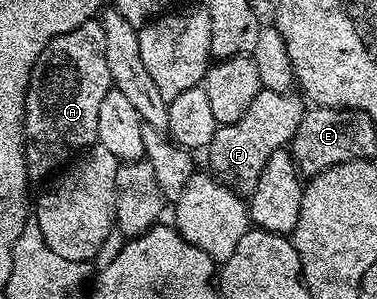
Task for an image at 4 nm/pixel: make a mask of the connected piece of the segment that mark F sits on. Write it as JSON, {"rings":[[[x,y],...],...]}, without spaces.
{"rings":[[[263,88],[256,94],[256,98],[252,98],[252,106],[244,110],[244,118],[240,118],[240,122],[221,125],[214,131],[214,137],[208,145],[209,171],[214,179],[235,195],[249,197],[256,190],[256,182],[260,182],[264,162],[272,158],[277,148],[289,145],[307,111],[301,95],[293,91],[277,92]]]}

